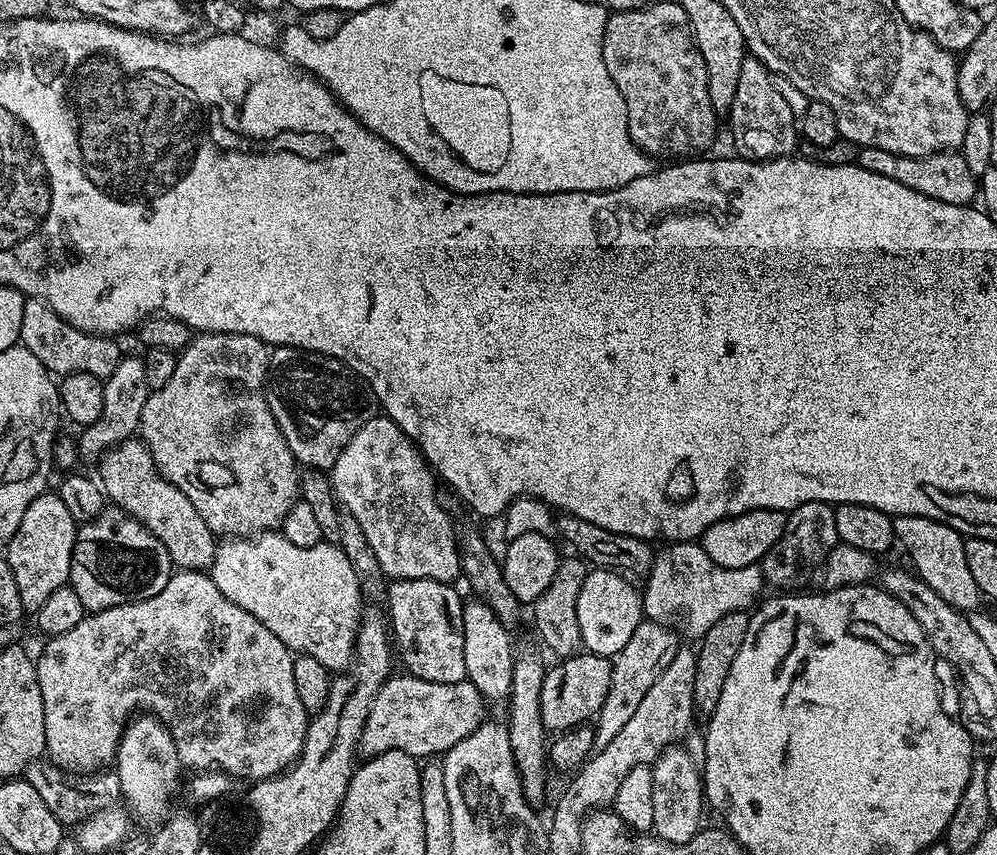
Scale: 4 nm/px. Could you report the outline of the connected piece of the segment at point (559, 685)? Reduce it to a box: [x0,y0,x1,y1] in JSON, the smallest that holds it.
[540,650,611,734]

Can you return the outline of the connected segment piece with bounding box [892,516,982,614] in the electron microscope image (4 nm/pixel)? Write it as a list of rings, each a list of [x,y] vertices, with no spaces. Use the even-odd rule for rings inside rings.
[[[897,516],[892,525],[899,547],[904,547],[912,559],[911,567],[916,575],[938,594],[938,598],[942,598],[942,602],[950,602],[950,606],[965,614],[975,613],[981,607],[978,582],[974,582],[970,566],[966,566],[965,537],[950,526],[925,516]]]

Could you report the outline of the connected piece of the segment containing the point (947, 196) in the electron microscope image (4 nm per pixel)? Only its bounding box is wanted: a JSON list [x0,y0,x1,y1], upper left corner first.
[856,148,978,206]

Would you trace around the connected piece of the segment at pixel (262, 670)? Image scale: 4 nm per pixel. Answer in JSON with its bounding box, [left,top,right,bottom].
[35,571,310,782]

